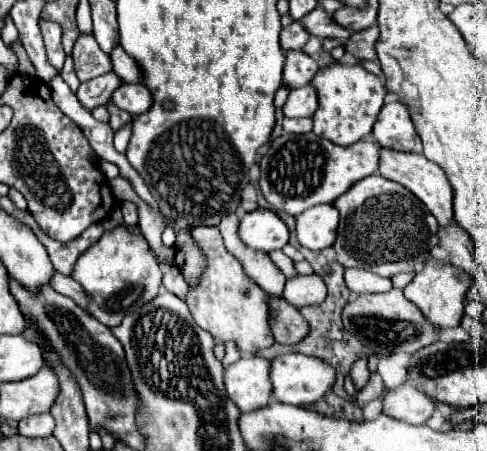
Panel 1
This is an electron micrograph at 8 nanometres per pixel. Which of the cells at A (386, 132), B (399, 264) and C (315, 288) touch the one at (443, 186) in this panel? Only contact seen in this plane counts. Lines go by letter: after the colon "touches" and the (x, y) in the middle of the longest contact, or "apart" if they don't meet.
A: touches (400, 151)
B: touches (413, 194)
C: apart

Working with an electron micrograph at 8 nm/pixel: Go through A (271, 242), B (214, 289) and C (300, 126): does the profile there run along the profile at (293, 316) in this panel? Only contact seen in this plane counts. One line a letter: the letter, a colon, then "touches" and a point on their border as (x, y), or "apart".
A: apart
B: touches (269, 319)
C: apart

